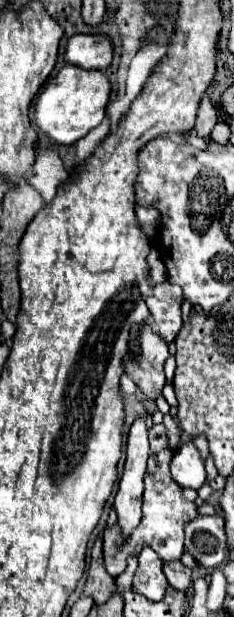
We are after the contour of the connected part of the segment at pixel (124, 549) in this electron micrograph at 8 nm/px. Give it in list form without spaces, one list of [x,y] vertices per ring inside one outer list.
[[[154,424],[150,428],[150,460],[148,460],[148,470],[146,470],[146,488],[144,488],[144,512],[142,520],[136,526],[136,530],[130,536],[122,534],[122,528],[114,524],[110,530],[104,532],[104,560],[106,560],[106,570],[110,576],[118,576],[126,570],[126,560],[128,556],[140,556],[144,546],[150,546],[162,560],[162,564],[172,564],[182,558],[182,548],[184,548],[184,528],[188,522],[200,516],[196,502],[190,502],[182,496],[182,486],[172,480],[170,476],[170,462],[172,462],[174,450],[168,444],[166,436],[166,426],[164,424]]]

